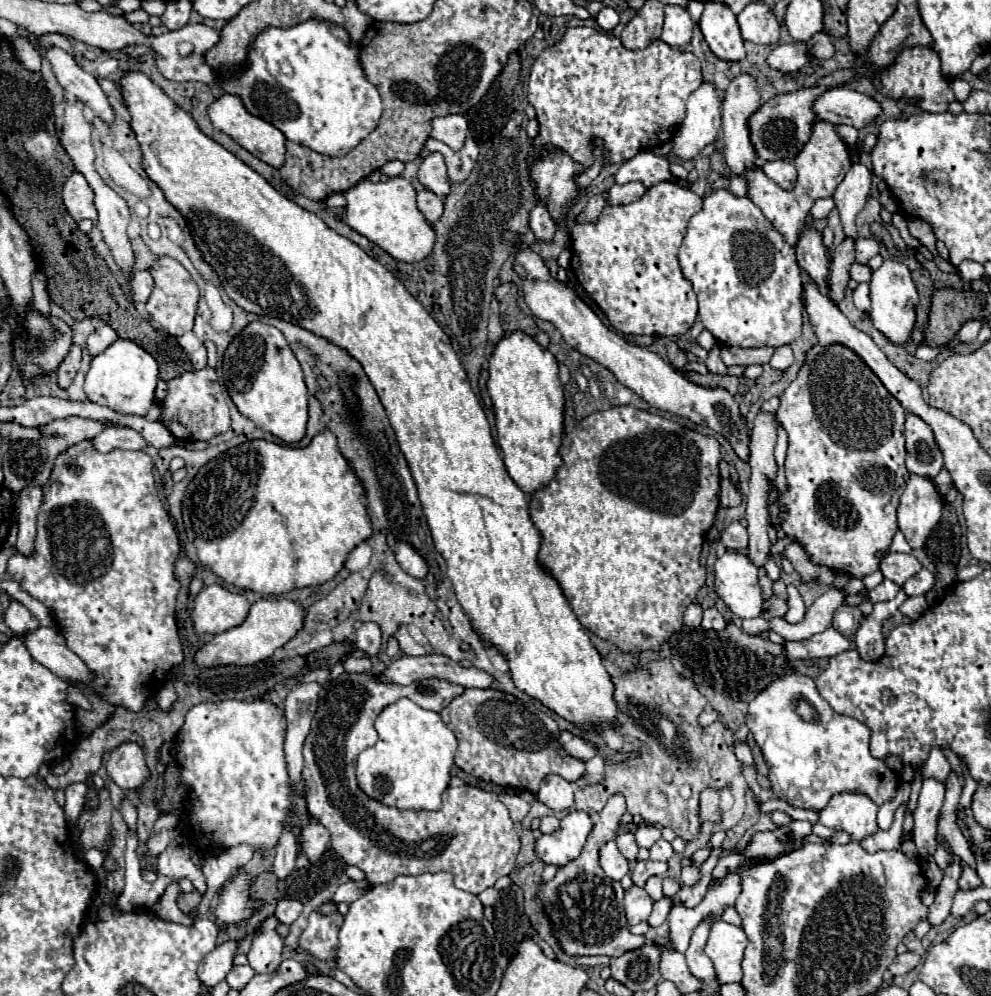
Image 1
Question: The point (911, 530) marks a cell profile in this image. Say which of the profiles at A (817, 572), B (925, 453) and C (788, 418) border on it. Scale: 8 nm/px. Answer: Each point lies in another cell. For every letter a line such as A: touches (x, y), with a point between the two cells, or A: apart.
A: apart
B: touches (923, 476)
C: touches (898, 503)

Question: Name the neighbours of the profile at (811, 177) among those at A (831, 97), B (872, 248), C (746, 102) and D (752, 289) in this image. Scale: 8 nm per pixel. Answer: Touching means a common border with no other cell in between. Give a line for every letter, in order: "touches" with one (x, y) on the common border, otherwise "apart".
A: touches (827, 121)
B: apart
C: touches (750, 168)
D: touches (769, 222)

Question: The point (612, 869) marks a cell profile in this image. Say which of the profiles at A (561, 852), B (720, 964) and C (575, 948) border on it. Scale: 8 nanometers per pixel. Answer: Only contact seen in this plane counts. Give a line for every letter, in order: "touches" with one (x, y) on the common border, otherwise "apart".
A: apart
B: apart
C: touches (599, 862)

